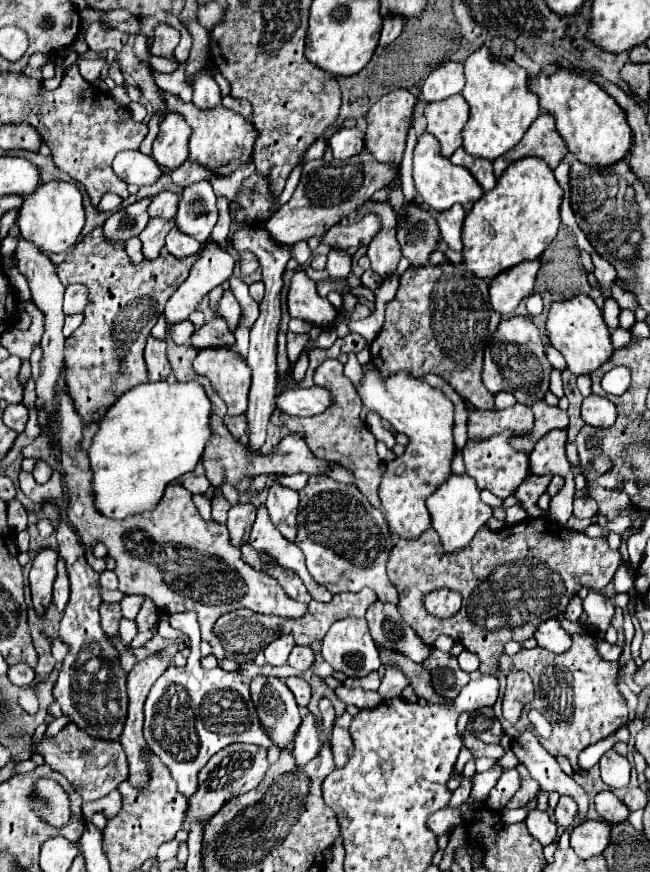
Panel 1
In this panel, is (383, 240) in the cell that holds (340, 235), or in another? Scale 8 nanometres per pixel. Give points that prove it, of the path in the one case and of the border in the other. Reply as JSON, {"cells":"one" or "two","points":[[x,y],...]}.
{"cells":"two","points":[[351,222],[361,221],[362,217],[370,213],[376,214],[381,219],[381,229],[373,236],[368,246]]}

